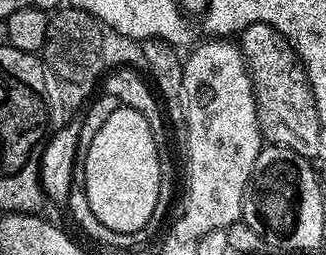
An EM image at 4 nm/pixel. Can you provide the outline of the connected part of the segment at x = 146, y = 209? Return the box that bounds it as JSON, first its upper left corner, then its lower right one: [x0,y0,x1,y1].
[85,105,163,234]

